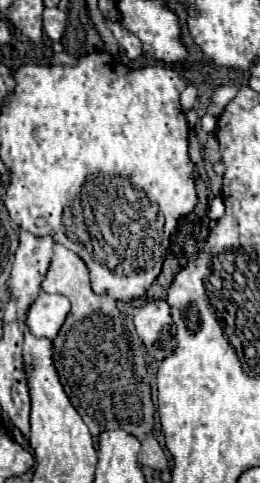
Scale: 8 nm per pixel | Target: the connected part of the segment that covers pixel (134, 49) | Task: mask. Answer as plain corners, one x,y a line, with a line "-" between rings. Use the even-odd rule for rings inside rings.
106,19
106,22
108,28
112,30
114,38
118,40
118,44
124,48
126,56
128,56
130,60
138,60
138,58
142,56
142,44
140,44
140,40
138,40
134,34
130,34
126,28
122,28
118,22
113,22
109,19

